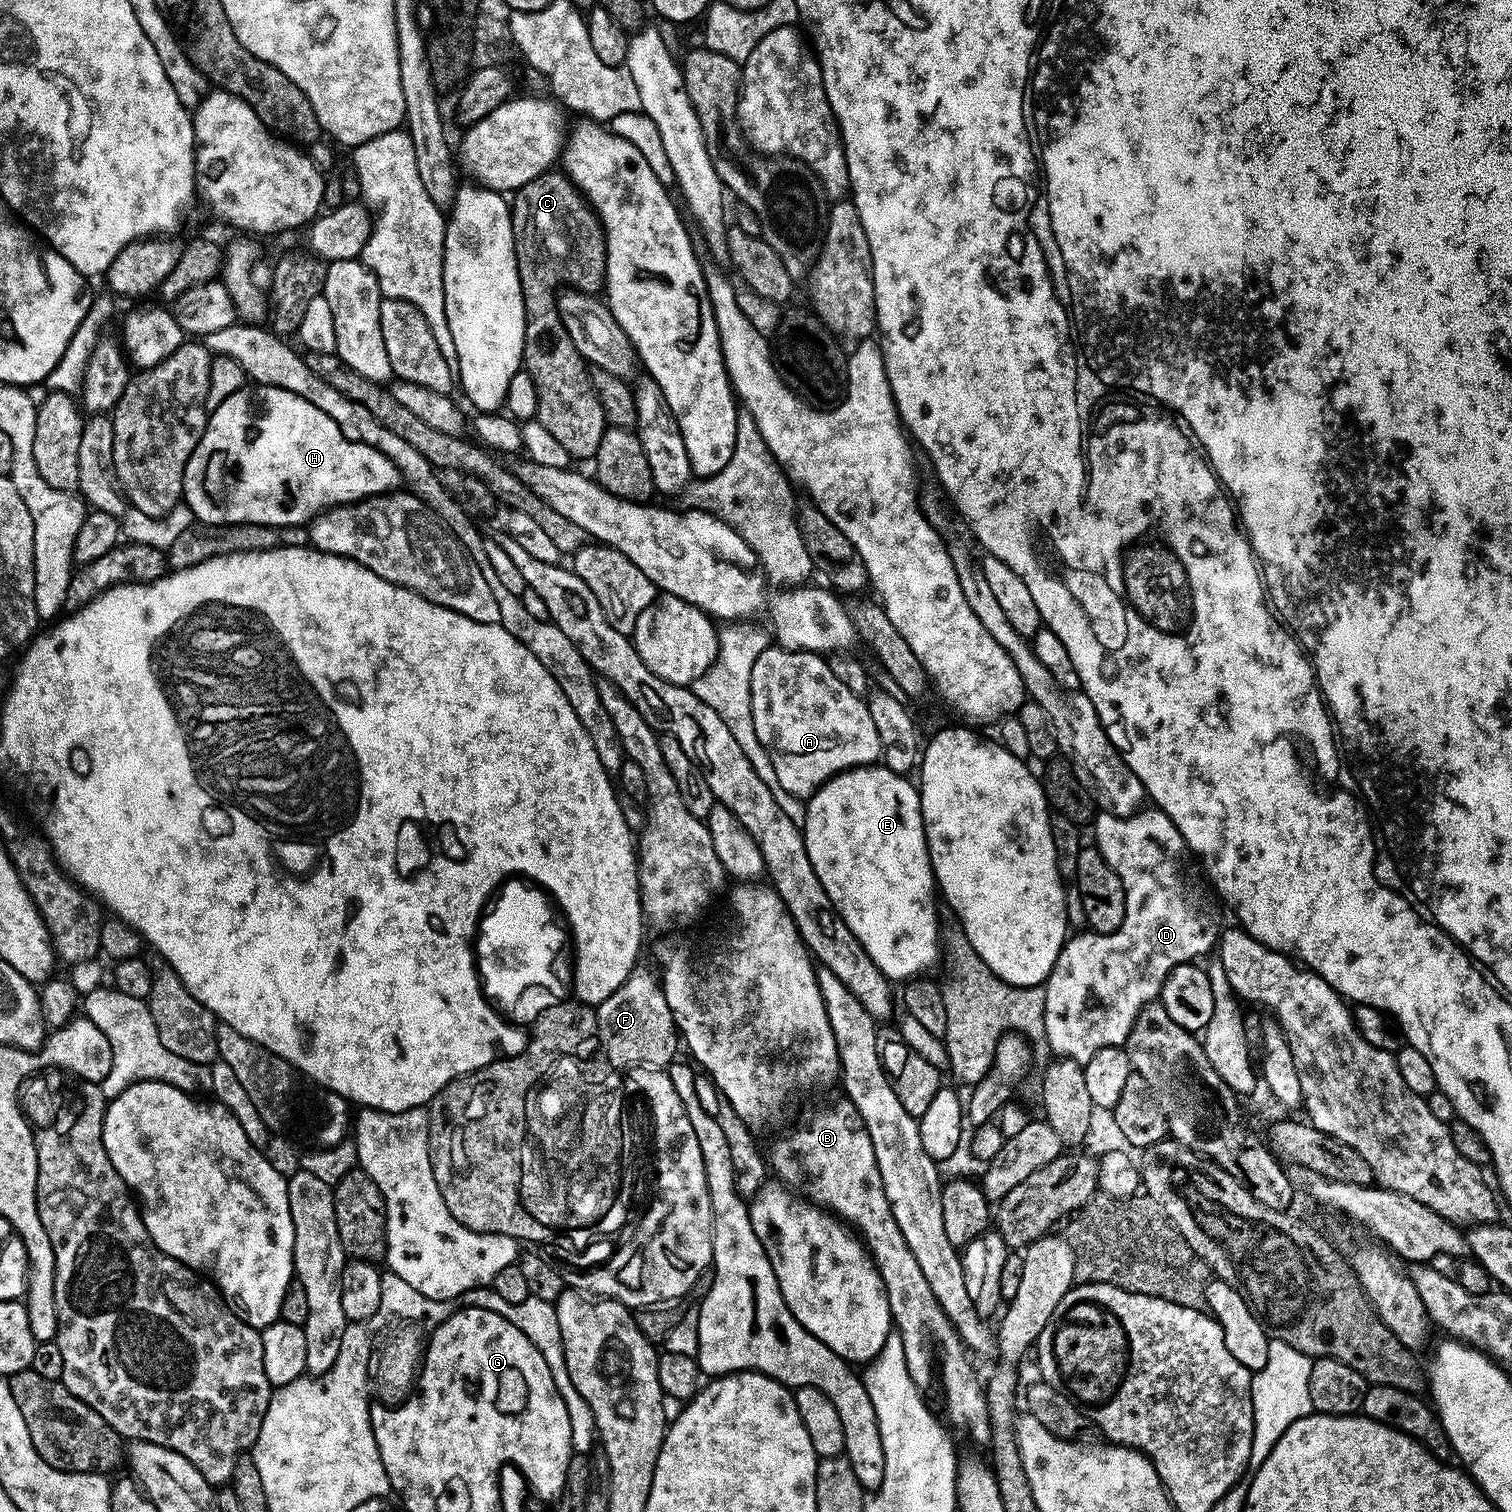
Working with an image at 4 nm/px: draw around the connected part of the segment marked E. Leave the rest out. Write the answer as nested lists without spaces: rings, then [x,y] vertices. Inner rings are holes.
[[[883,763],[864,764],[860,768],[848,768],[845,772],[831,776],[817,792],[807,797],[808,809],[804,812],[802,819],[802,831],[806,842],[806,854],[810,858],[810,866],[814,866],[814,874],[818,874],[818,882],[826,890],[830,902],[835,906],[837,914],[846,922],[850,934],[858,938],[858,942],[870,954],[874,966],[882,970],[882,974],[887,976],[889,981],[907,982],[913,978],[924,974],[927,968],[932,968],[942,956],[942,944],[940,939],[940,918],[938,915],[938,889],[936,886],[936,876],[932,873],[932,859],[928,853],[928,843],[924,833],[924,819],[920,809],[920,789],[915,783],[908,781],[907,775],[885,768]]]

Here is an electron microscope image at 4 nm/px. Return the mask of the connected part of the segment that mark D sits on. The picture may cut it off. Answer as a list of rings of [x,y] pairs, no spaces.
[[[1155,806],[1141,807],[1130,816],[1115,816],[1097,811],[1091,821],[1094,846],[1106,858],[1110,870],[1118,874],[1124,887],[1126,910],[1122,926],[1116,932],[1084,930],[1081,936],[1069,935],[1042,987],[1046,994],[1046,1038],[1049,1053],[1057,1057],[1085,1062],[1103,1047],[1121,1047],[1127,1040],[1138,1014],[1159,997],[1162,986],[1179,964],[1199,961],[1208,951],[1215,949],[1222,931],[1216,917],[1216,904],[1209,881],[1188,849],[1178,826],[1168,815]]]

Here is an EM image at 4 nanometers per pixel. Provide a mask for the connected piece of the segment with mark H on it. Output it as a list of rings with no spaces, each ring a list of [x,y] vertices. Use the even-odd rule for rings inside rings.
[[[259,385],[253,387],[253,392],[241,390],[230,394],[226,402],[222,402],[217,408],[211,409],[208,425],[200,439],[198,449],[199,459],[204,459],[204,488],[200,484],[189,483],[186,488],[186,504],[192,507],[192,512],[201,520],[204,526],[219,526],[221,524],[266,524],[269,526],[281,526],[280,524],[301,524],[307,525],[316,519],[321,512],[337,507],[341,504],[355,504],[357,500],[366,500],[369,496],[382,496],[395,493],[395,488],[402,484],[399,470],[393,461],[384,453],[377,449],[372,449],[370,445],[362,444],[356,440],[351,440],[339,428],[338,422],[324,414],[322,410],[314,406],[311,402],[306,402],[305,398],[300,398],[298,394],[289,392],[272,385]]]

